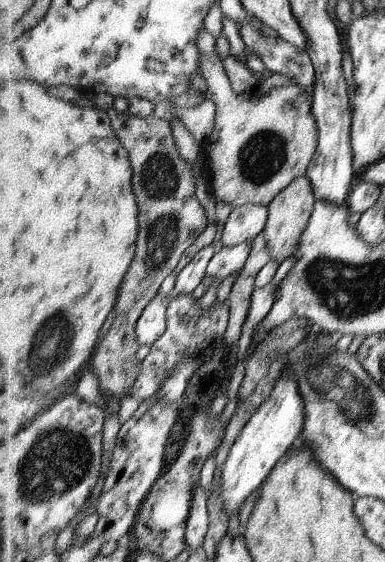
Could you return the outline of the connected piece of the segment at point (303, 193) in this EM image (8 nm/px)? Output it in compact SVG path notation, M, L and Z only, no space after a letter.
M306 175L296 178L267 206L268 218L266 229L263 230L272 259L282 263L287 257L292 257L299 249L300 239L306 231L307 223L314 213L316 199L314 185Z

